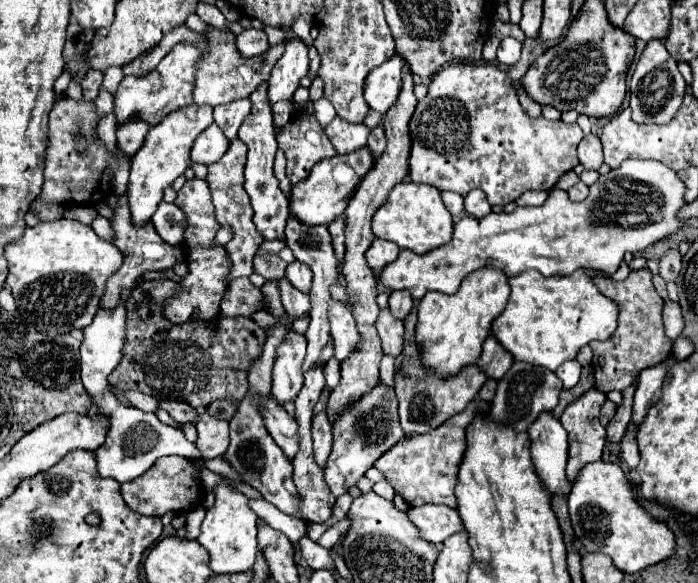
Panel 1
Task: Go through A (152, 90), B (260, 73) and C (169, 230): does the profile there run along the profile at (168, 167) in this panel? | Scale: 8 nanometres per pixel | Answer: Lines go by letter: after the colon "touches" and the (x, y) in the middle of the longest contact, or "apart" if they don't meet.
A: touches (170, 113)
B: touches (204, 104)
C: touches (154, 211)

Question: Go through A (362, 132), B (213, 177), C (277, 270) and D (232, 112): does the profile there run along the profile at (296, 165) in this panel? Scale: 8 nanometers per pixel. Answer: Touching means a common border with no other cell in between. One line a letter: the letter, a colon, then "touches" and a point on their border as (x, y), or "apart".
A: touches (329, 140)
B: apart
C: apart
D: apart

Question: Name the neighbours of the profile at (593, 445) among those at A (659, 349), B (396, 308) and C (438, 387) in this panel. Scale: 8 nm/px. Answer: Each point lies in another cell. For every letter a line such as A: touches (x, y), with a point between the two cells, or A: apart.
A: touches (600, 390)
B: apart
C: apart

